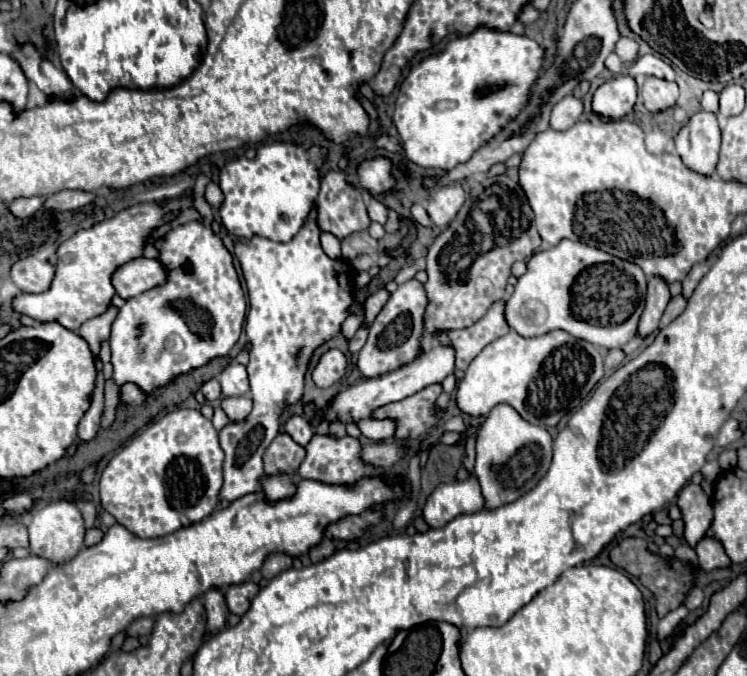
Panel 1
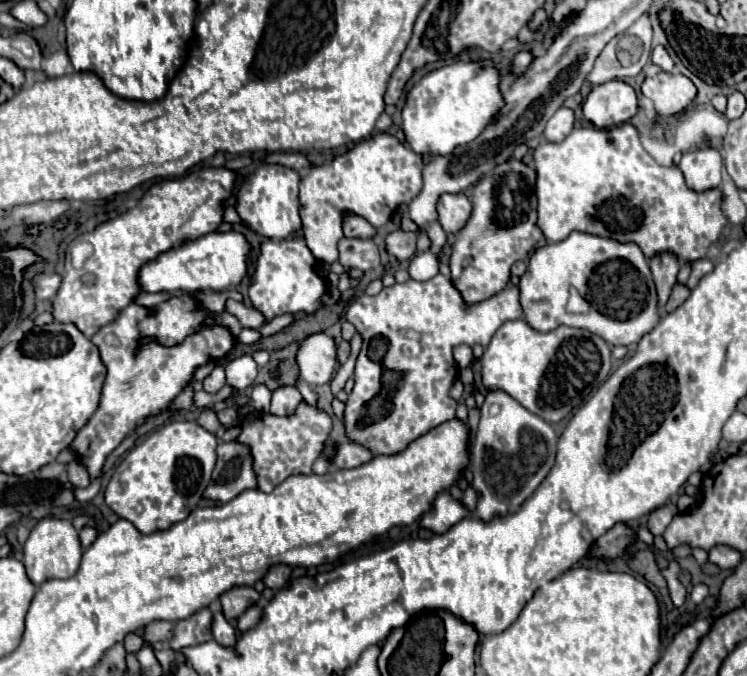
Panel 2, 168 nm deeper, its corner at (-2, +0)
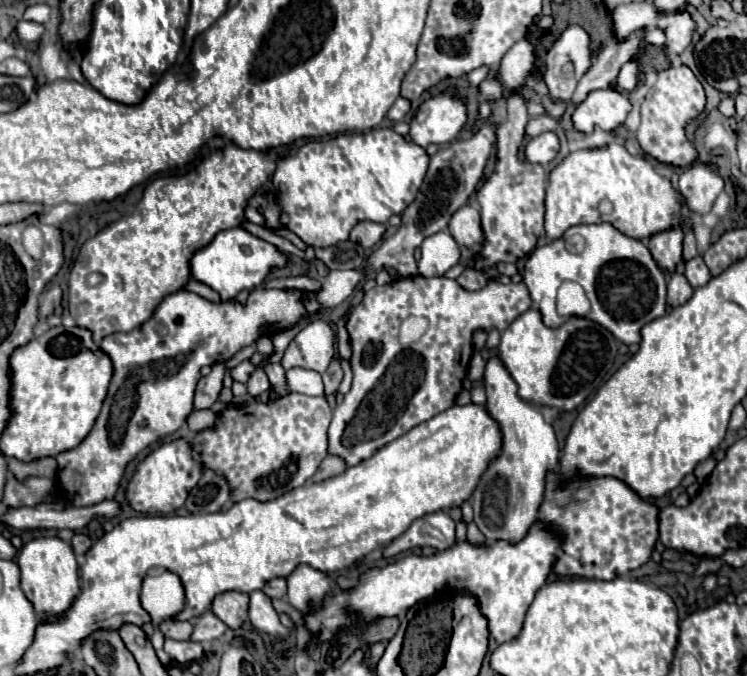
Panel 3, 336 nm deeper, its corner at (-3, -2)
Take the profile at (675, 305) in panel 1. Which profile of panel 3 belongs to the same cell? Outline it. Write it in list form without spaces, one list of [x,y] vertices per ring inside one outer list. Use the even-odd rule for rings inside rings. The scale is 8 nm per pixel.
[[[671,274],[667,280],[667,304],[671,308],[677,308],[685,304],[693,294],[693,288],[689,286],[687,278],[683,274]]]

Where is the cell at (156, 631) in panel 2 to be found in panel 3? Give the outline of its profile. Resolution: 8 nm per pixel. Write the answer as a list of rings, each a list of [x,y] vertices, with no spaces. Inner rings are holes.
[[[167,620],[159,624],[159,628],[165,638],[173,638],[173,640],[189,640],[193,632],[191,622],[179,622],[179,620]]]

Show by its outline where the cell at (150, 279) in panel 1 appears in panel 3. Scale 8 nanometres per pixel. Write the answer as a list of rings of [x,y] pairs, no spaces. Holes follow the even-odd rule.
[[[231,228],[219,232],[209,246],[195,252],[195,256],[191,258],[191,276],[193,280],[199,280],[217,290],[221,294],[221,300],[225,302],[235,298],[245,288],[253,290],[261,286],[273,268],[283,266],[287,266],[287,256],[273,244],[253,236],[243,228]]]

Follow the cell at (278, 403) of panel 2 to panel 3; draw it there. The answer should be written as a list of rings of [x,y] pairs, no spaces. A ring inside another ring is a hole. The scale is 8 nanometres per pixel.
[[[263,358],[261,366],[263,366],[265,374],[267,374],[269,380],[271,380],[273,392],[275,392],[277,396],[287,394],[287,388],[285,388],[285,370],[283,370],[283,366],[281,366],[279,362],[269,362],[267,358]]]

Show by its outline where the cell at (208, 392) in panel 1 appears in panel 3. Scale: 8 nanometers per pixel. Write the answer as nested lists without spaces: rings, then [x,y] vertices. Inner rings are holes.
[[[215,364],[211,374],[203,376],[199,380],[197,392],[195,392],[195,408],[197,410],[209,408],[217,400],[221,388],[223,388],[223,374],[225,374],[225,364]]]

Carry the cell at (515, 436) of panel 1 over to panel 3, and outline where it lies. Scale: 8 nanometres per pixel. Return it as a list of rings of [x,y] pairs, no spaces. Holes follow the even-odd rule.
[[[499,356],[487,360],[483,382],[487,388],[487,410],[499,422],[503,432],[503,450],[489,464],[473,492],[471,506],[475,524],[489,542],[521,542],[529,526],[537,520],[537,508],[545,492],[545,476],[559,466],[559,446],[551,424],[543,420],[539,408],[519,398],[517,382],[513,382],[513,376],[505,370]],[[519,488],[523,490],[521,498],[517,498]]]

